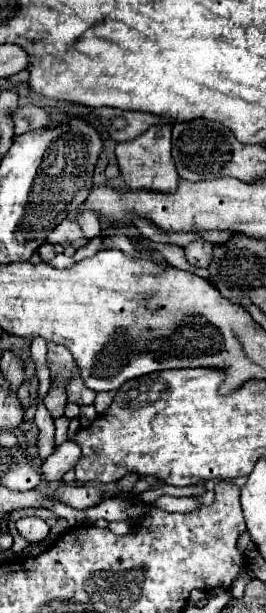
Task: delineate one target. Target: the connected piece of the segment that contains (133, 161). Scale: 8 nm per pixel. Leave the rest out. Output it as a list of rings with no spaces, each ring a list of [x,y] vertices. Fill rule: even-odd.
[[[158,123],[146,129],[140,137],[132,141],[118,143],[116,147],[116,159],[120,173],[130,189],[156,189],[156,191],[176,191],[178,187],[178,173],[174,169],[172,157],[170,157],[170,133],[172,125]]]

